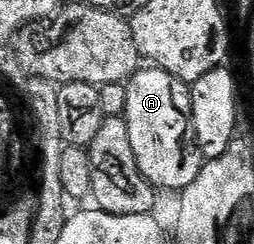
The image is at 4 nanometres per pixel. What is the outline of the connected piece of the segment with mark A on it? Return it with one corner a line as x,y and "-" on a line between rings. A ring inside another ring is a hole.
141,68
137,73
132,74
128,82
124,83
125,88
125,112
124,120
127,124
127,133
131,136
131,148
135,152
135,160
139,164
139,172
143,175
158,191
164,192
164,190
174,190
174,192
180,192
185,189
186,186
191,184
193,175
195,173
194,167
185,166
185,138
187,142
187,135
191,130
191,119
187,113
187,94
178,83
172,78
172,76
166,72
166,70
158,70
156,68

